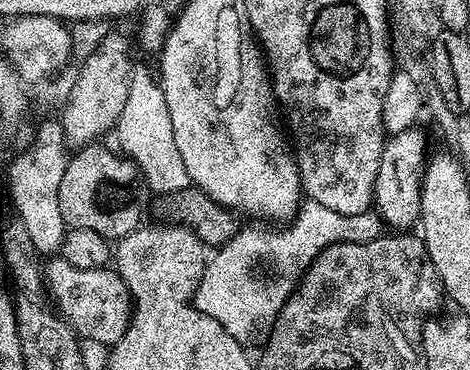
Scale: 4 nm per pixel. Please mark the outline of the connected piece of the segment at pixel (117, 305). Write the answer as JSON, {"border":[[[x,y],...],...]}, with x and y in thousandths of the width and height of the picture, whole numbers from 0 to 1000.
{"border":[[[115,692],[94,719],[94,784],[115,819],[113,835],[149,878],[168,916],[191,924],[226,924],[240,930],[253,924],[264,908],[268,884],[277,878],[281,857],[281,808],[277,784],[264,768],[264,757],[240,727],[181,730],[179,724],[153,724],[145,703],[130,692]]]}

